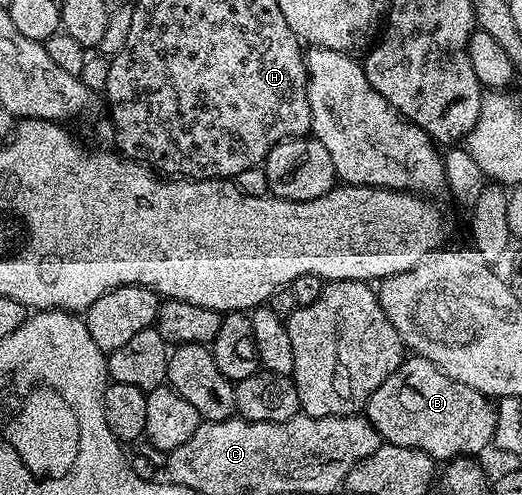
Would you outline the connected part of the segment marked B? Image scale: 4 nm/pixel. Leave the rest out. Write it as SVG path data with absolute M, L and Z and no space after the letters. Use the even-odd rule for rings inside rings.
M416 355L406 356L401 365L371 395L364 416L375 427L382 442L411 447L431 455L438 463L455 457L481 455L493 444L497 410L494 402L475 387L467 387L439 371L435 363Z

